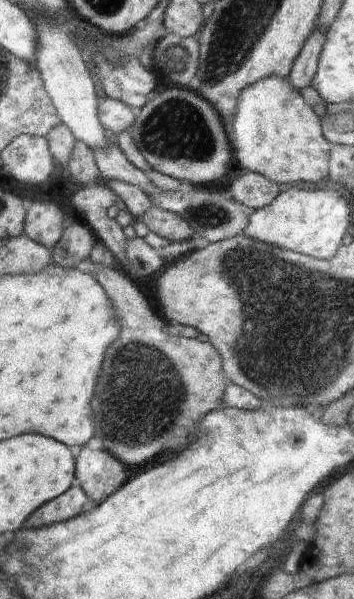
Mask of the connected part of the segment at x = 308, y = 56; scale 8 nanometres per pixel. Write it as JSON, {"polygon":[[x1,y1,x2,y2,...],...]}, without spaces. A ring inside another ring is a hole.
{"polygon":[[315,28,313,34,307,38,305,46,301,48,299,56,293,61,288,79,289,84,295,90,300,91,303,88,312,86,313,77,318,67,318,60,325,42,325,36,326,34,319,32]]}

